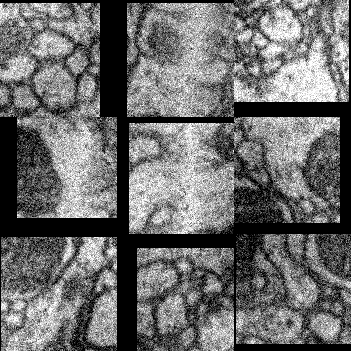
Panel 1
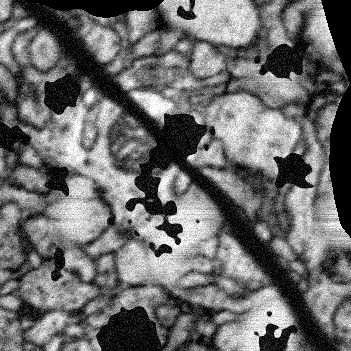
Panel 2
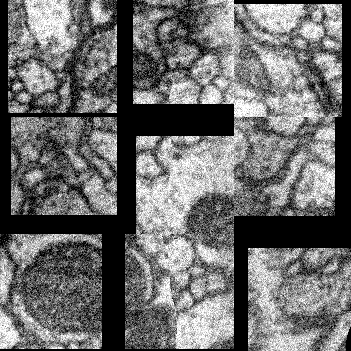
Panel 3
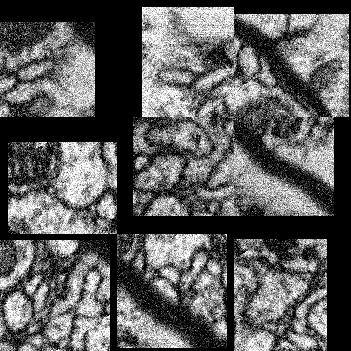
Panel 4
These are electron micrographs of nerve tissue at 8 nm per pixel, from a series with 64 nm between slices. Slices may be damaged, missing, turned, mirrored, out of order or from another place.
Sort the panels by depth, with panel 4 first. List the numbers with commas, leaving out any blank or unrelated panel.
4, 2, 1, 3

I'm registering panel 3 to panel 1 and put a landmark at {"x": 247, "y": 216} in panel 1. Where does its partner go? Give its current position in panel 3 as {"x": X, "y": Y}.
{"x": 84, "y": 272}

